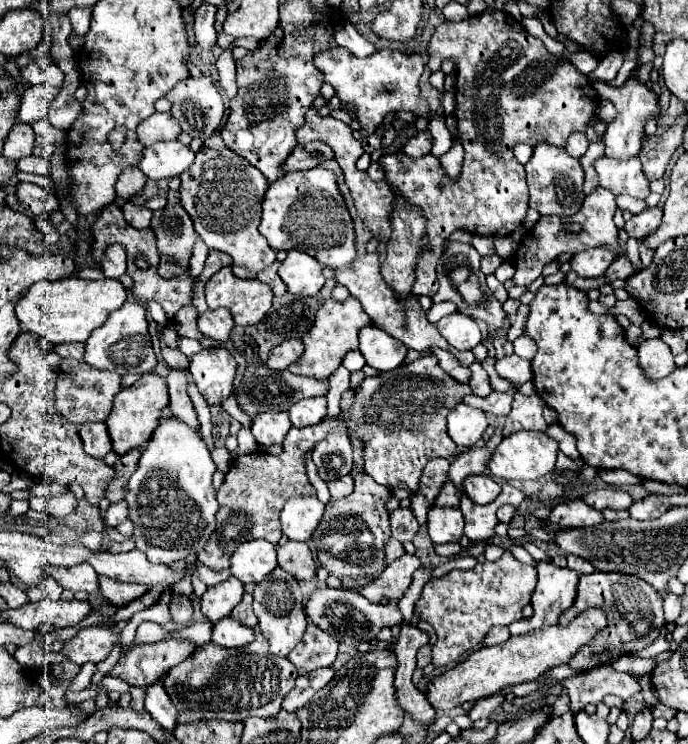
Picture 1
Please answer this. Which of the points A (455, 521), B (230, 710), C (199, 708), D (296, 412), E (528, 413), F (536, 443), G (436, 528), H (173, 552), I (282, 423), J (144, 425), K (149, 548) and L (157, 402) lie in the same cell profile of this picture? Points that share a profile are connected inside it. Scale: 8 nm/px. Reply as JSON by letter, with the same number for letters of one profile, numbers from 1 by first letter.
{"A":1,"B":2,"C":2,"D":3,"E":4,"F":5,"G":1,"H":6,"I":7,"J":8,"K":6,"L":8}

